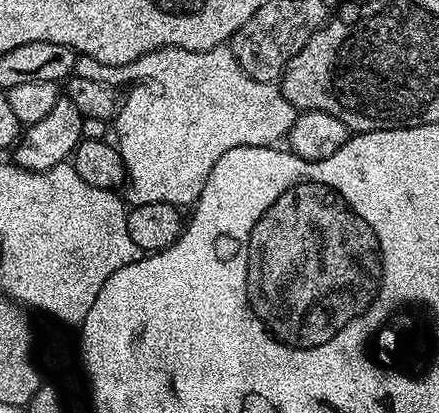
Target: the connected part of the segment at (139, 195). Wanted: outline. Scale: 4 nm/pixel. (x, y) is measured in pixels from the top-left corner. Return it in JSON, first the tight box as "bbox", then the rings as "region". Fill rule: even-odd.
{"bbox":[75,45,298,206],"region":[[[230,45],[213,47],[207,51],[183,50],[179,47],[161,47],[148,52],[135,62],[123,66],[100,64],[95,58],[78,55],[75,74],[79,78],[98,80],[112,88],[133,82],[153,82],[163,89],[160,92],[130,92],[126,102],[118,107],[113,119],[117,134],[115,146],[123,158],[127,188],[129,184],[130,205],[175,204],[178,206],[196,205],[203,194],[203,186],[215,170],[215,162],[227,150],[241,145],[272,147],[284,141],[291,126],[297,121],[298,109],[287,102],[276,83],[263,83],[251,78],[238,64]]]}

